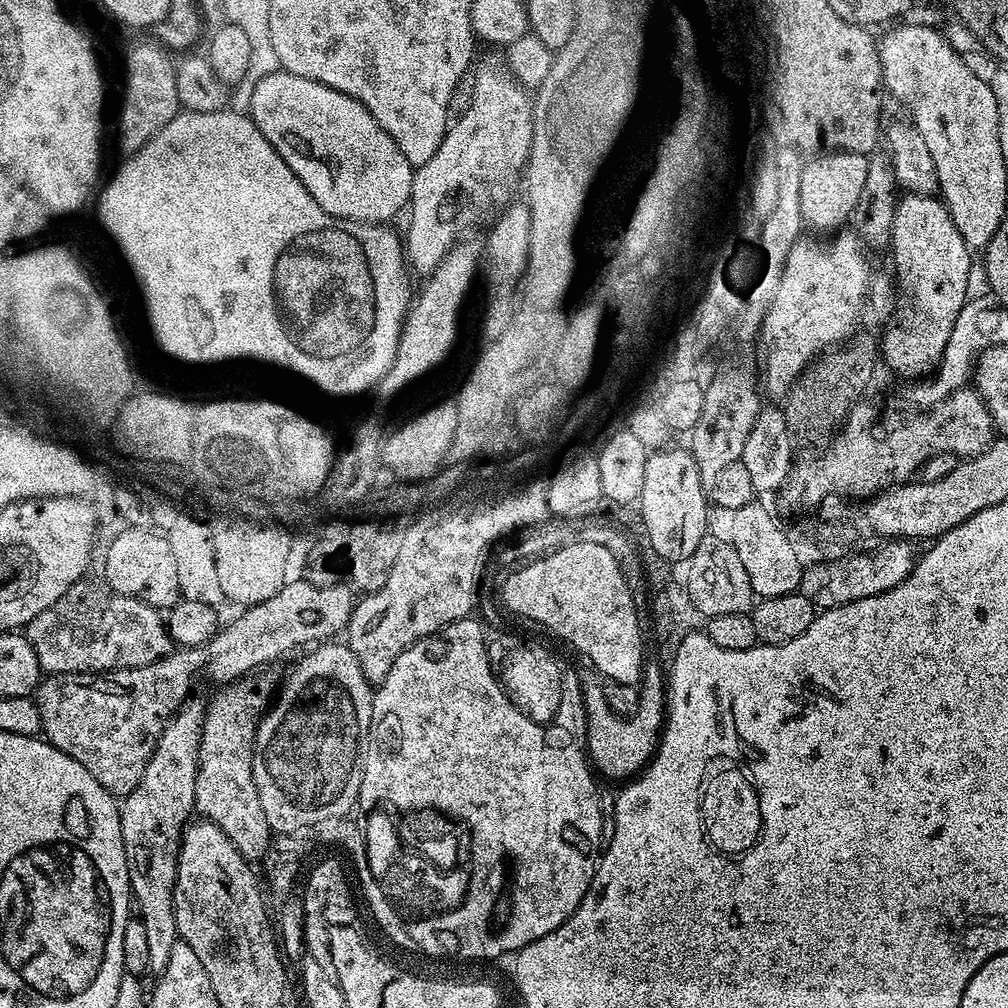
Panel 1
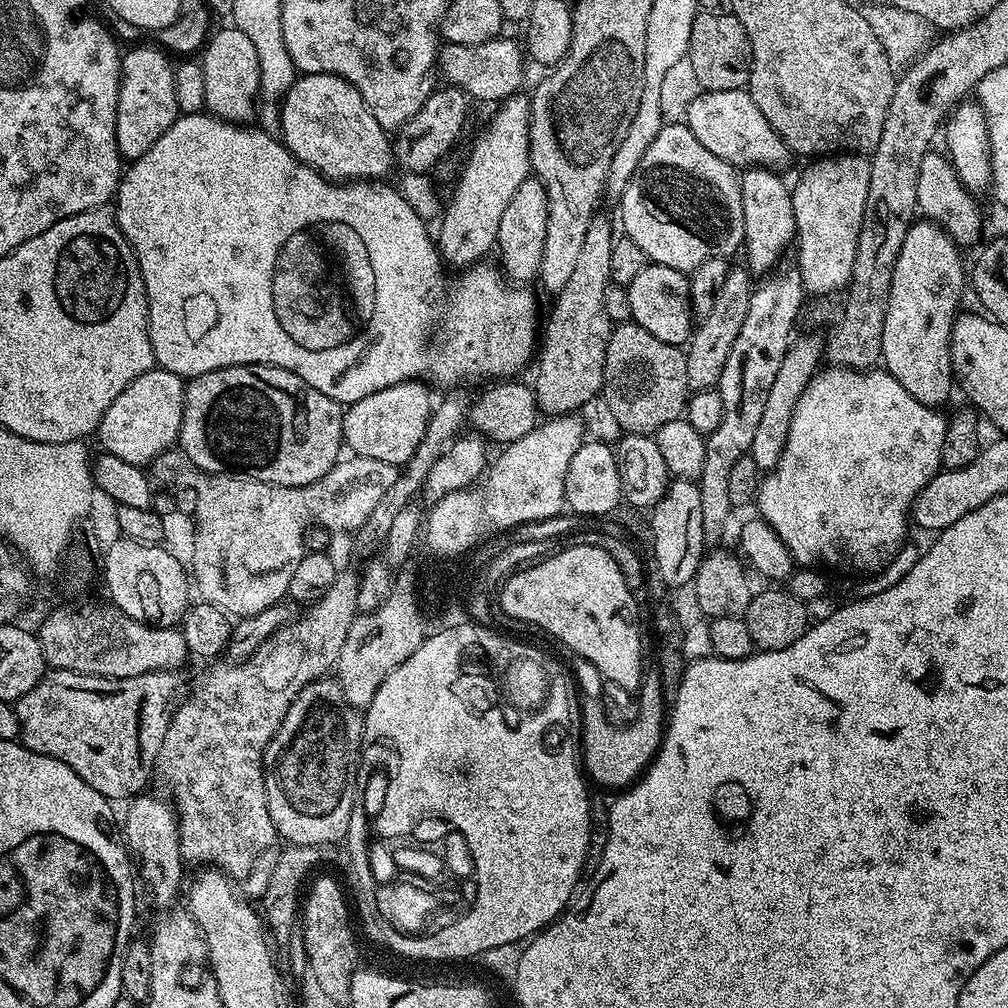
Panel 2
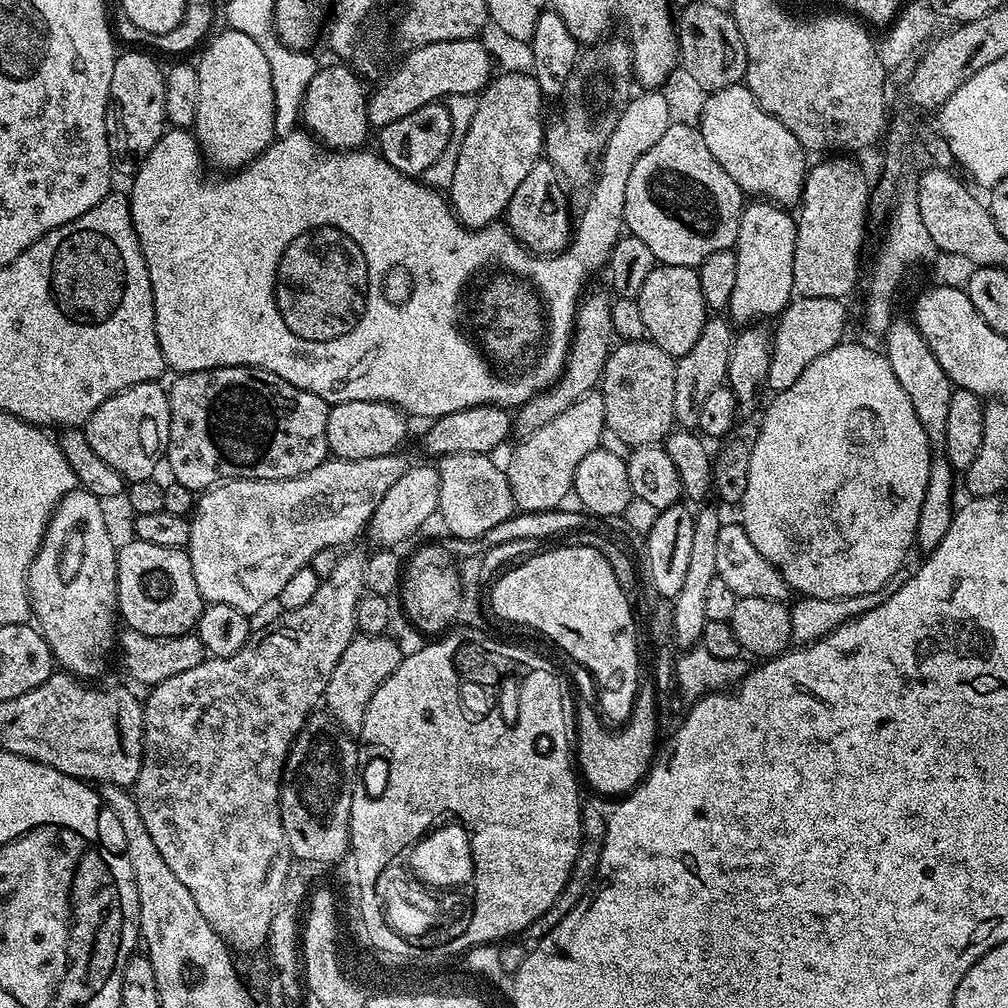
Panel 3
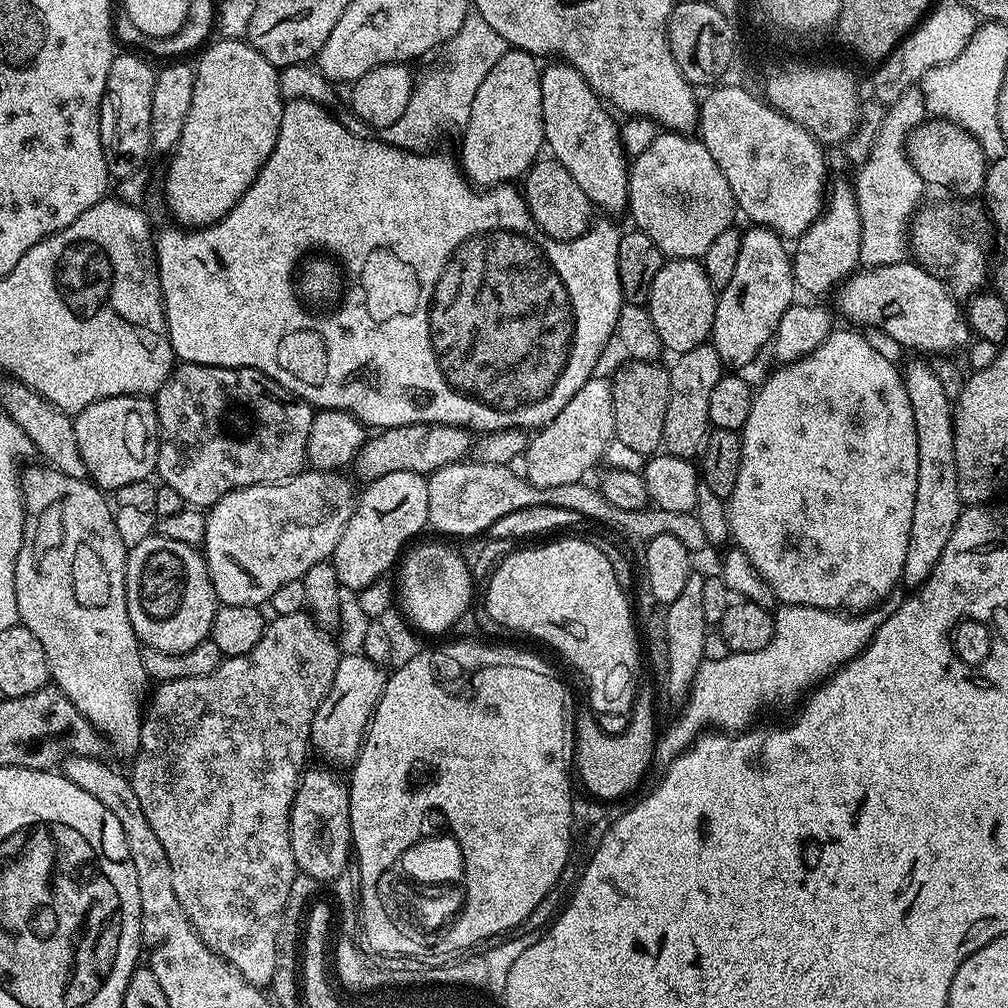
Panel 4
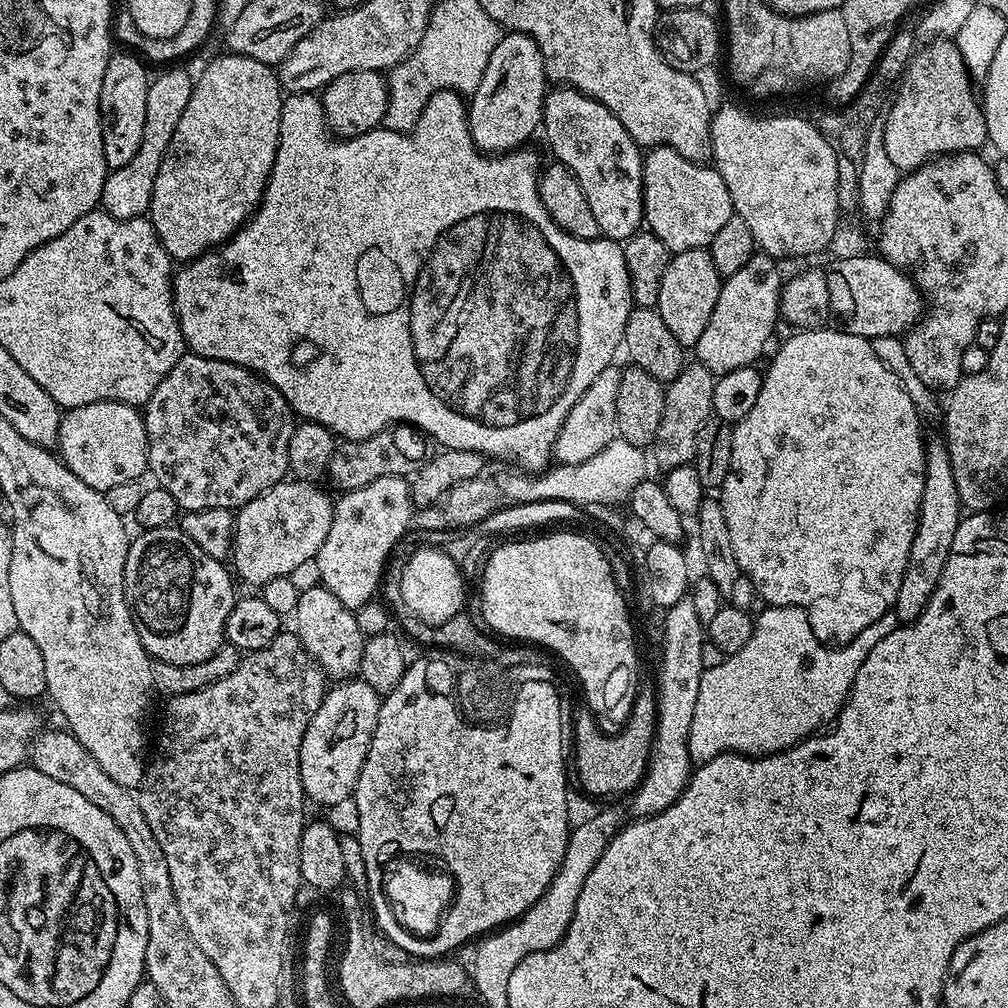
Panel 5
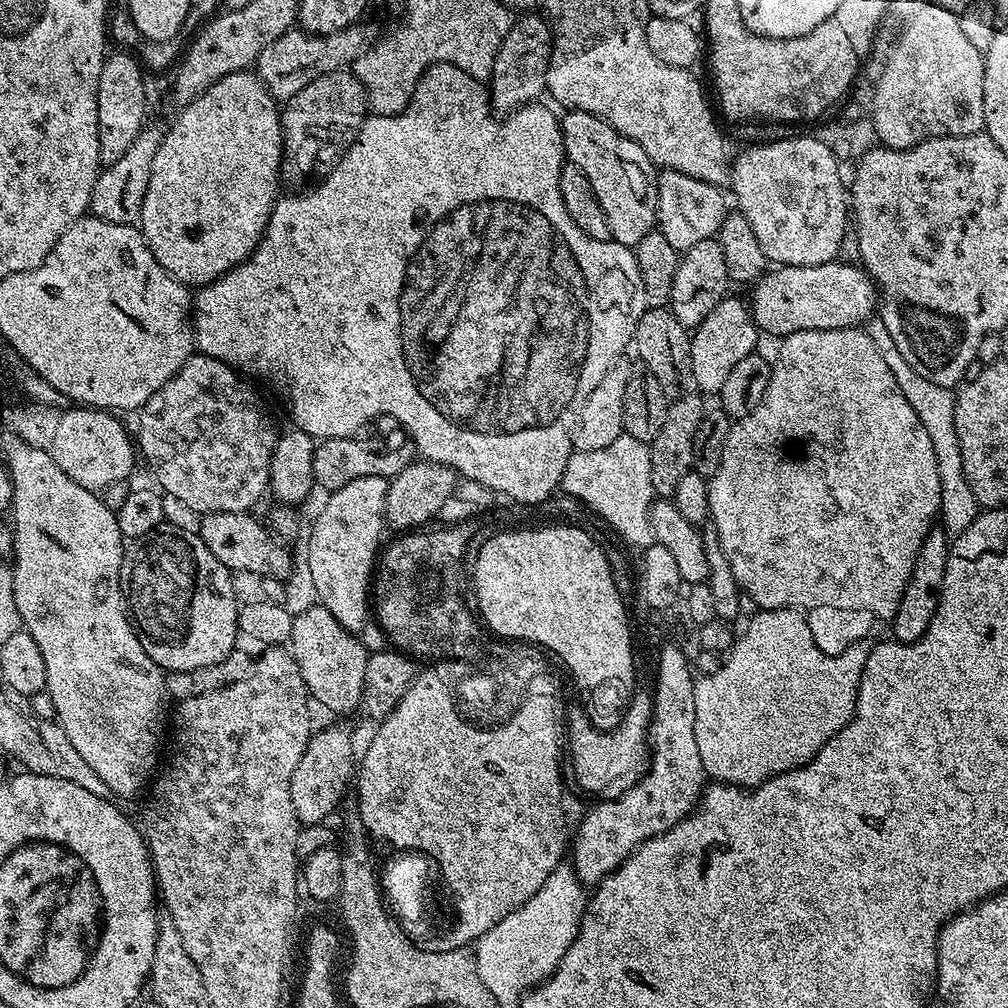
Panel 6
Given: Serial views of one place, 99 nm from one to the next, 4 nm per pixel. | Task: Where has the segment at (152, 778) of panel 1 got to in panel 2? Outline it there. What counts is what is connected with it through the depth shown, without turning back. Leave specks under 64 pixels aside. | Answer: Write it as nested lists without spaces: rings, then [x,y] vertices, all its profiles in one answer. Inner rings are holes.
[[[141,794],[127,805],[128,813],[122,824],[122,840],[138,869],[138,876],[144,879],[146,887],[156,900],[168,900],[180,888],[186,865],[180,857],[180,835],[176,821],[175,807],[163,795]]]

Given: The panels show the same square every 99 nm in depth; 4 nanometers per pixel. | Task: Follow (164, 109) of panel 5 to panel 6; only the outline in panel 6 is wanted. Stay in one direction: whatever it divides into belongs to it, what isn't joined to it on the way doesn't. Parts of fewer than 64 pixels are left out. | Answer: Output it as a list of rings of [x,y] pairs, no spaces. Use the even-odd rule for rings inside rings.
[[[149,123],[134,138],[130,150],[118,162],[107,165],[100,177],[94,182],[91,215],[102,218],[102,222],[115,224],[136,224],[142,214],[142,198],[146,198],[146,186],[150,186],[150,166],[154,166],[154,154],[158,154],[158,146],[162,146],[165,129]]]

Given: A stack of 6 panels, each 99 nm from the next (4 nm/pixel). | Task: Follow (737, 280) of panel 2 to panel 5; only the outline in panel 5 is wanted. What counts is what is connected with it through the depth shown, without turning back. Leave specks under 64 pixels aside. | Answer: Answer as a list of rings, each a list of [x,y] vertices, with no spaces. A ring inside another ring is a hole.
[[[690,362],[679,372],[676,379],[669,381],[665,387],[662,421],[659,422],[658,434],[652,443],[652,460],[653,463],[655,460],[659,471],[677,469],[678,466],[695,461],[698,431],[712,413],[714,384],[715,376],[704,364]]]

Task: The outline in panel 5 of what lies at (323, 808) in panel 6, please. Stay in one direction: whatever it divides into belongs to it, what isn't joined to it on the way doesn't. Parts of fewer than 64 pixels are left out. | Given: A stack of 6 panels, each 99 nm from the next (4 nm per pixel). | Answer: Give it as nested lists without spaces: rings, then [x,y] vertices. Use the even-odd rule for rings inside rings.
[[[359,678],[333,683],[325,691],[324,701],[306,726],[300,751],[302,790],[311,803],[313,800],[316,804],[340,804],[353,799],[374,726],[378,726],[381,699],[381,693],[376,692],[374,686]]]

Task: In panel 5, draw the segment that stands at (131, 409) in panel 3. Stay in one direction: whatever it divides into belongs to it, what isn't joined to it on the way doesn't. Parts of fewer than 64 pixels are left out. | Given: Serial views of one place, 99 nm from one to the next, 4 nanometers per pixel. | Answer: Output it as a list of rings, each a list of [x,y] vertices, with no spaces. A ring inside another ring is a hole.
[[[113,400],[67,409],[60,418],[58,456],[86,486],[99,492],[131,480],[139,481],[148,472],[148,439],[141,409]]]

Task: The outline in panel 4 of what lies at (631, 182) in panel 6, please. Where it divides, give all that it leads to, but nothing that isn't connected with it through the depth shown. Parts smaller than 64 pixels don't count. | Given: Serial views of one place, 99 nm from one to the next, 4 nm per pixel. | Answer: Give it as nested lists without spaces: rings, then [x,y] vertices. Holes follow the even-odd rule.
[[[545,63],[540,70],[540,85],[544,143],[549,149],[552,147],[551,155],[562,166],[566,166],[574,182],[578,182],[582,194],[586,194],[588,201],[599,211],[600,208],[604,211],[601,213],[623,213],[628,207],[630,160],[626,155],[621,125],[620,128],[616,125],[605,101],[596,95],[573,64]]]

